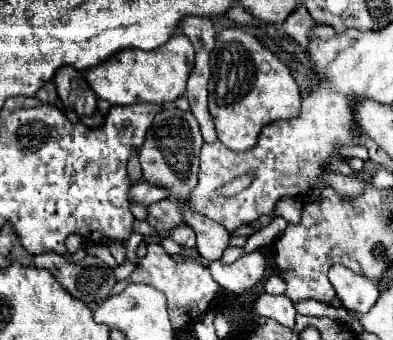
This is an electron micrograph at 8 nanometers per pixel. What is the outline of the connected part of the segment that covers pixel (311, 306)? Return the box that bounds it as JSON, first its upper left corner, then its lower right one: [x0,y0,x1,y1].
[295,300,339,320]

